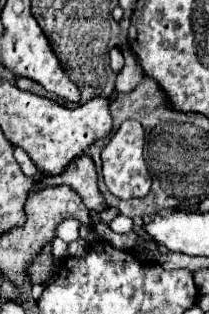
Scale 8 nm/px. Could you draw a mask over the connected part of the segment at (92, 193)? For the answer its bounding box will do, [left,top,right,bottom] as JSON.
[34,155,106,211]

